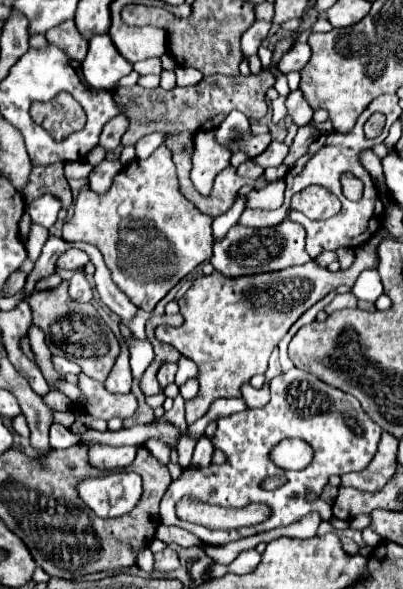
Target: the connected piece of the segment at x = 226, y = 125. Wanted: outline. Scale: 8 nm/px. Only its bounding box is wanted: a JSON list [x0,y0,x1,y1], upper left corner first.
[215,111,271,157]

